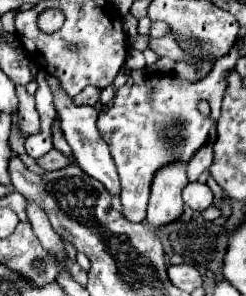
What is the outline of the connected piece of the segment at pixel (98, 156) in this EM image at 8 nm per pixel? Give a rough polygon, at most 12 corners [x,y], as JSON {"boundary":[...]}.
{"boundary":[[57,88],[55,108],[77,166],[121,194],[109,146],[95,128],[97,110],[75,106]]}

